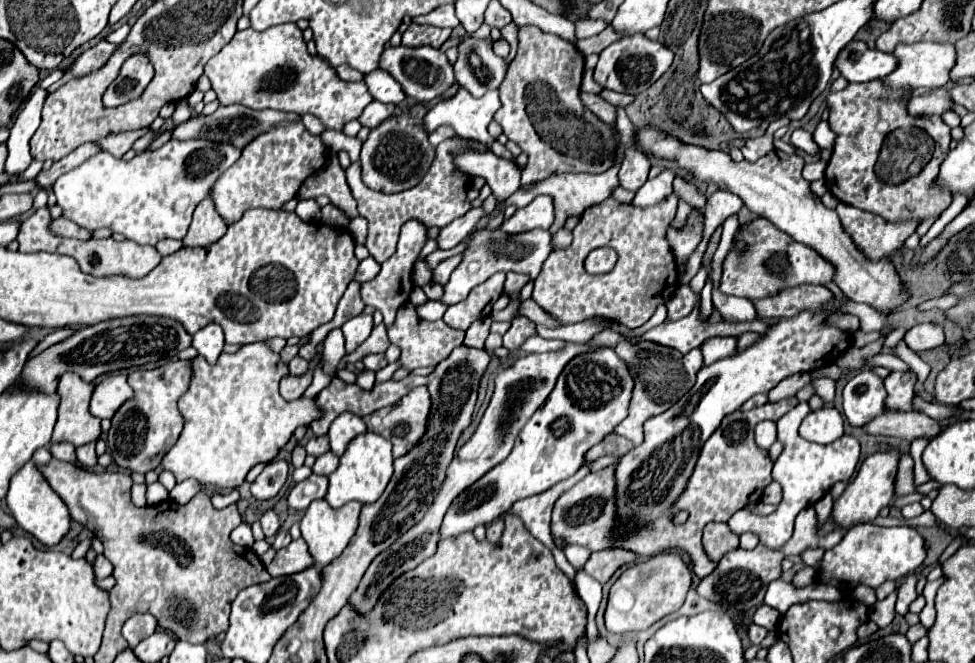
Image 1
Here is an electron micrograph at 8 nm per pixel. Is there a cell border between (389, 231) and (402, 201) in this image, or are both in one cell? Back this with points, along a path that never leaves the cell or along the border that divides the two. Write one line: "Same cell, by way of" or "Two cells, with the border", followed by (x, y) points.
Same cell, by way of (396, 215)

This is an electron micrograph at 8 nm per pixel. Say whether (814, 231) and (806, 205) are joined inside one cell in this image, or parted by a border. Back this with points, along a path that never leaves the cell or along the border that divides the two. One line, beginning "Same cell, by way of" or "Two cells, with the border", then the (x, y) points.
Same cell, by way of (806, 219)

